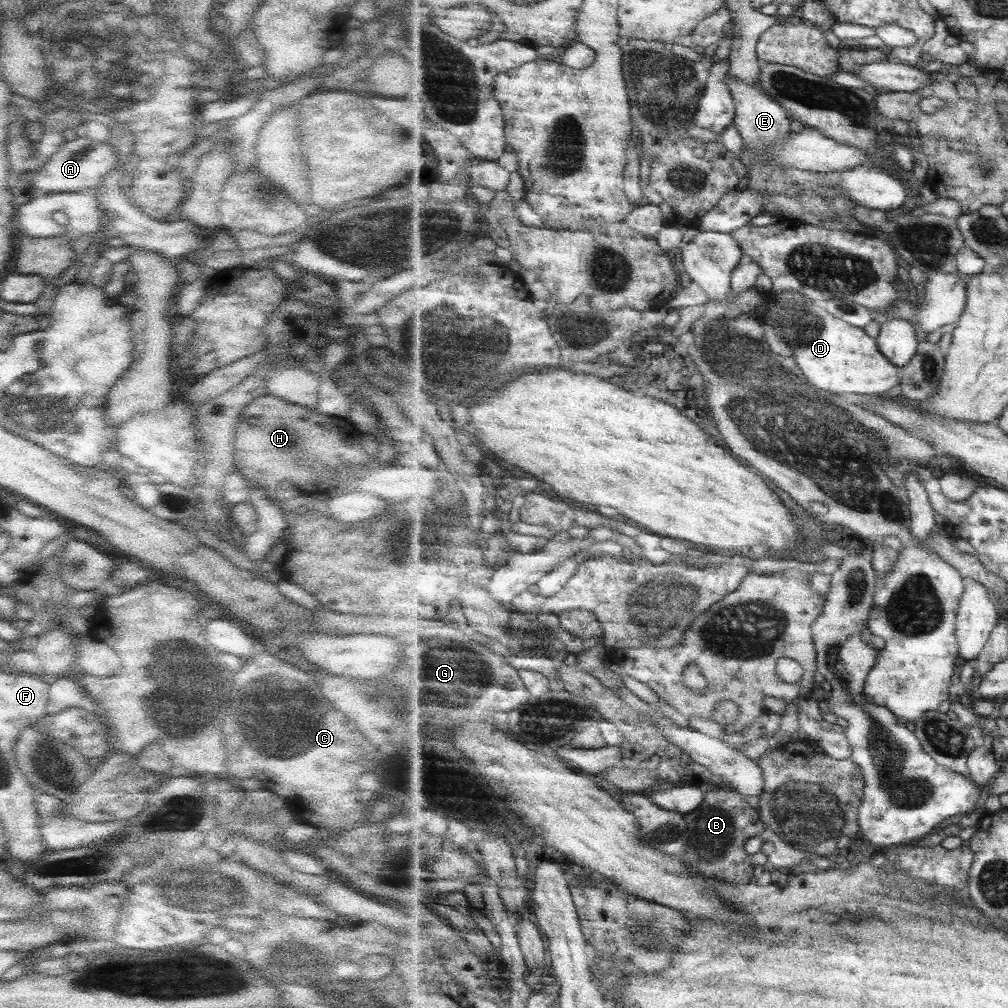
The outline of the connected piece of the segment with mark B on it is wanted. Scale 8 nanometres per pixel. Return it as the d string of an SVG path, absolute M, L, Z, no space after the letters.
M723 787L705 793L703 802L693 812L684 815L687 820L687 831L692 840L681 856L683 863L692 866L703 877L730 883L733 885L749 885L753 880L753 867L749 854L745 852L745 842L766 830L758 808L733 791Z

